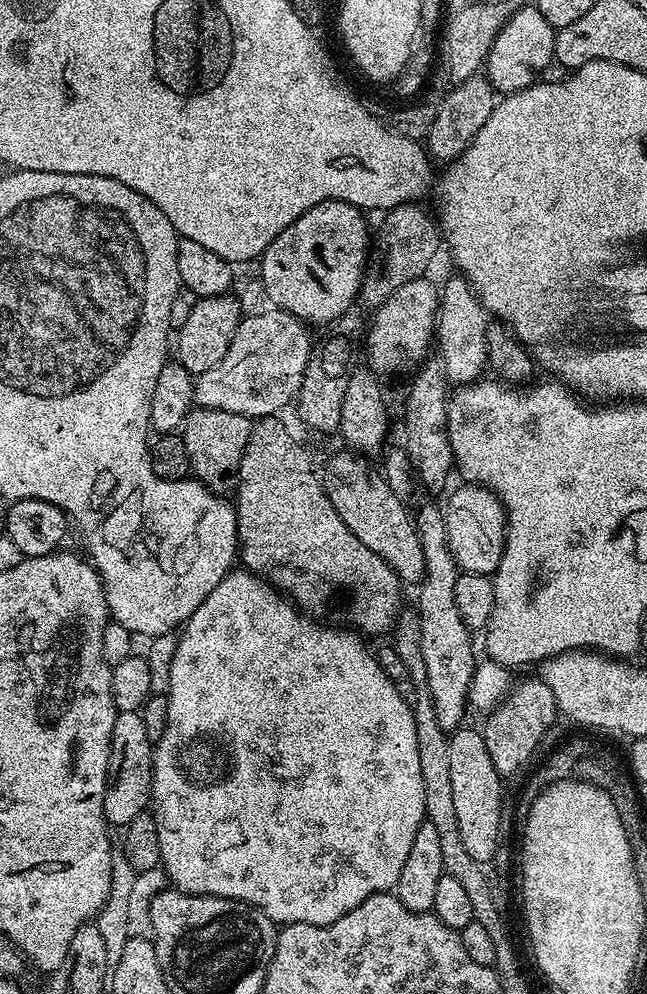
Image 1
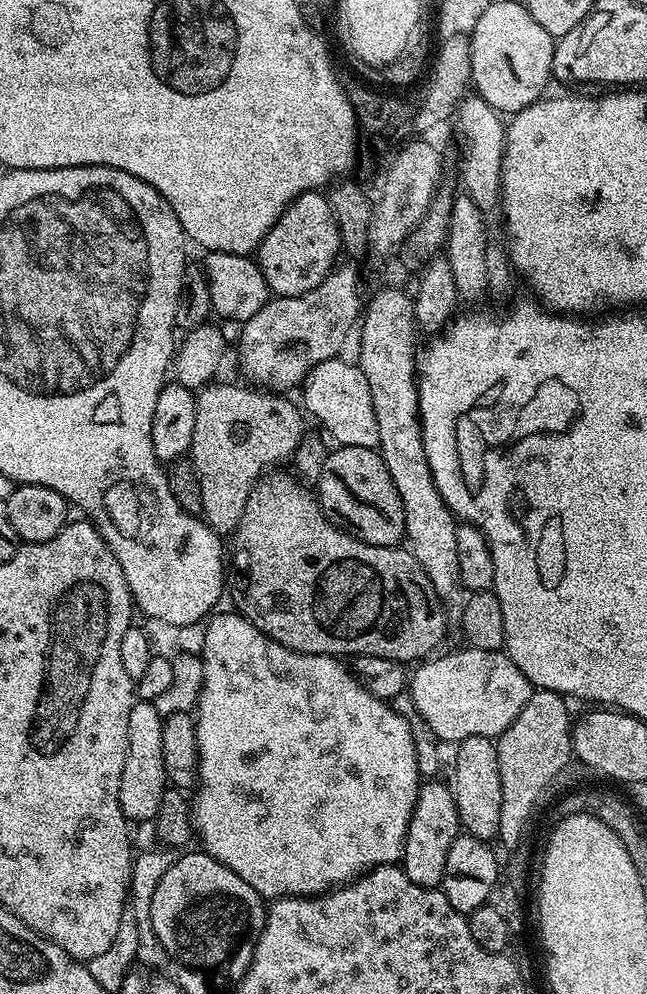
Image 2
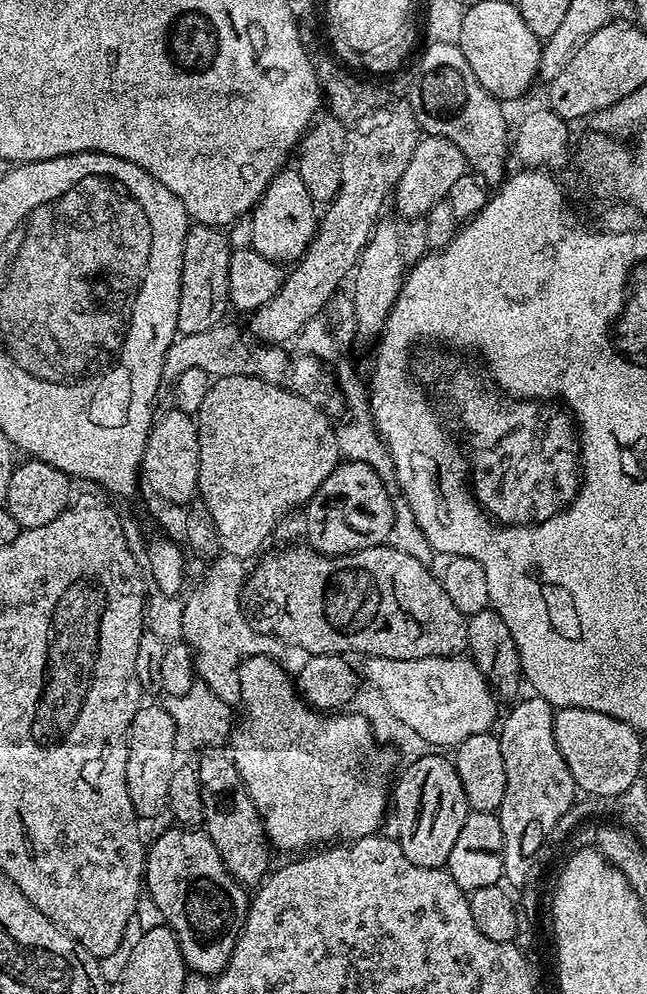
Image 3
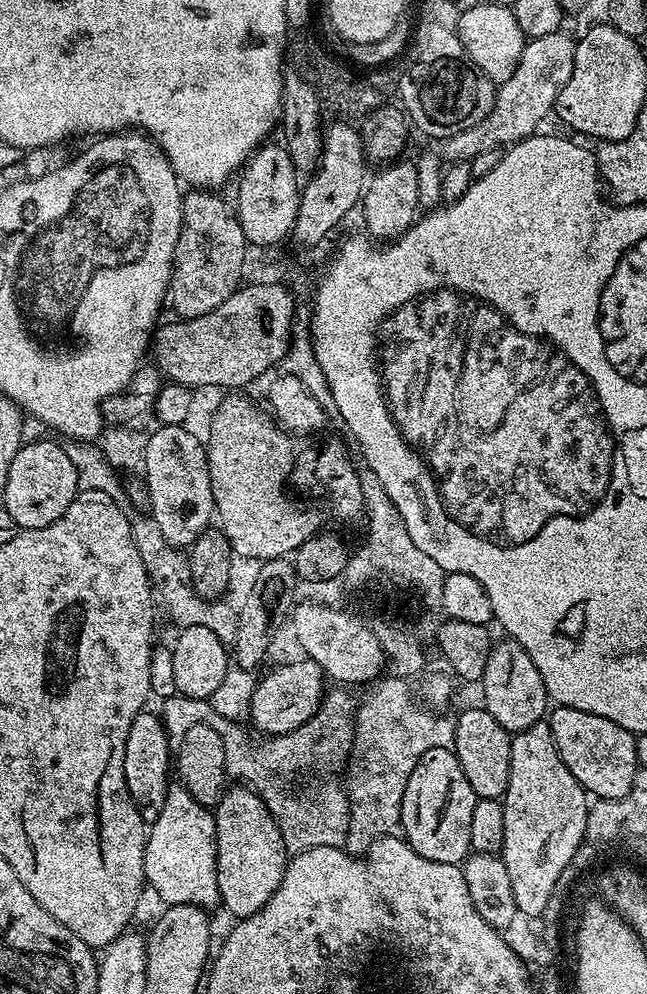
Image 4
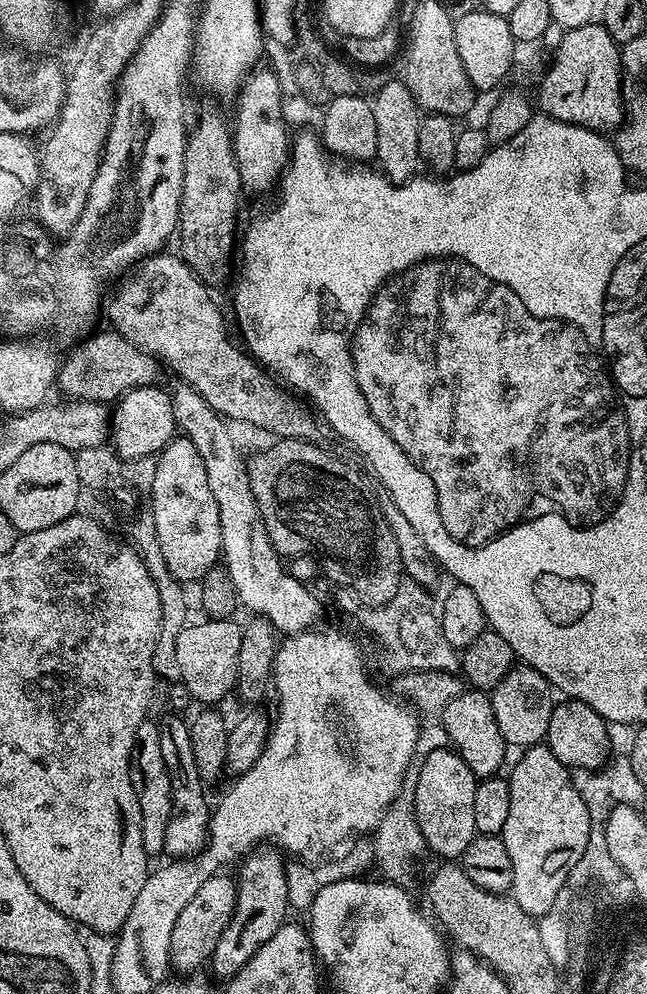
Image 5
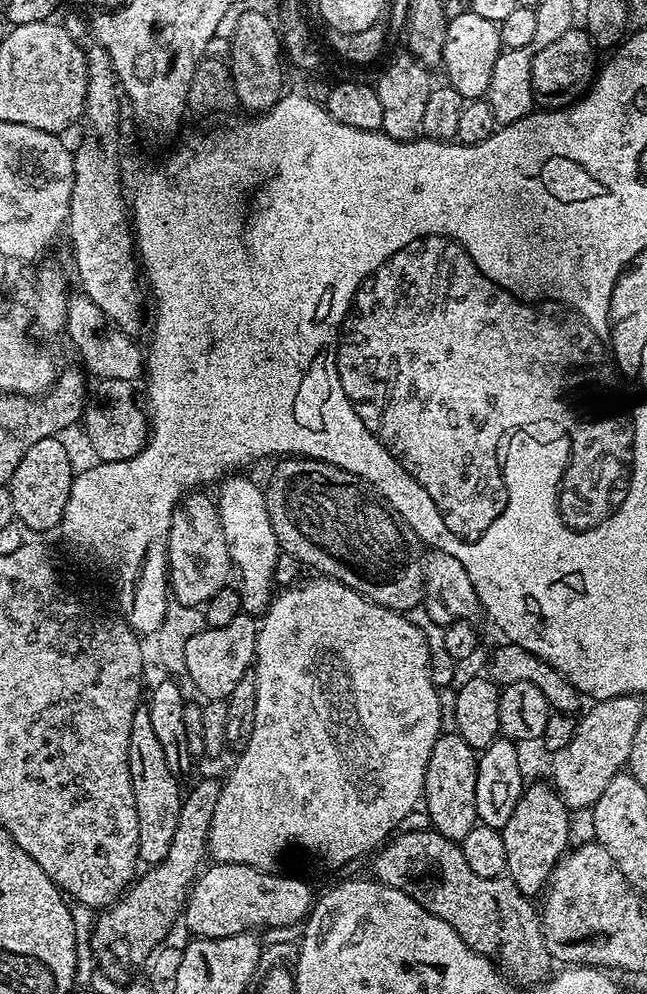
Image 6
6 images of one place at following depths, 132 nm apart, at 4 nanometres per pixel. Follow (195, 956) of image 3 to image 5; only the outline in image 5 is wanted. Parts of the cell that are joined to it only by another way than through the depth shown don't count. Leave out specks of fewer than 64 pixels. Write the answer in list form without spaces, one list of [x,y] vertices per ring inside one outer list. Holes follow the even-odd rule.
[[[168,714],[165,720],[159,721],[158,739],[162,746],[162,759],[166,761],[166,770],[170,774],[170,786],[172,787],[172,817],[170,826],[166,826],[166,842],[164,852],[172,858],[187,858],[200,851],[208,839],[208,821],[210,819],[210,803],[204,797],[205,781],[200,779],[198,766],[194,762],[194,750],[190,746],[189,721],[180,714]]]

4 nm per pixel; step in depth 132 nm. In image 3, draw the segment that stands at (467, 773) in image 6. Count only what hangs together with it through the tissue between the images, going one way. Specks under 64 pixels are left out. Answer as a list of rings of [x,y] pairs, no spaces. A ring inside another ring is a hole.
[[[429,754],[417,756],[404,773],[399,773],[394,784],[394,816],[396,812],[396,832],[402,854],[414,862],[414,866],[426,866],[427,868],[442,868],[447,865],[450,858],[450,849],[454,841],[458,839],[458,833],[462,826],[466,826],[466,818],[469,814],[469,806],[466,802],[466,790],[462,790],[462,778],[458,778],[458,770],[451,759],[444,756]]]

